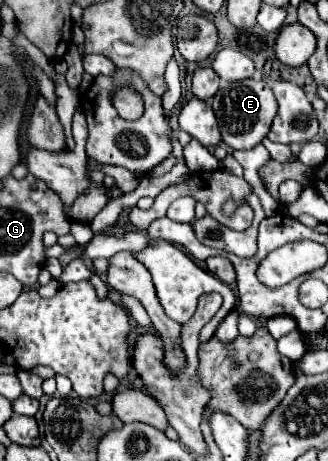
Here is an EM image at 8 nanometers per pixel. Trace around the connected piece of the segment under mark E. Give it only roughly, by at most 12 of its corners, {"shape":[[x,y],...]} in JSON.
{"shape":[[256,79],[222,85],[210,105],[232,149],[262,143],[278,111]]}

